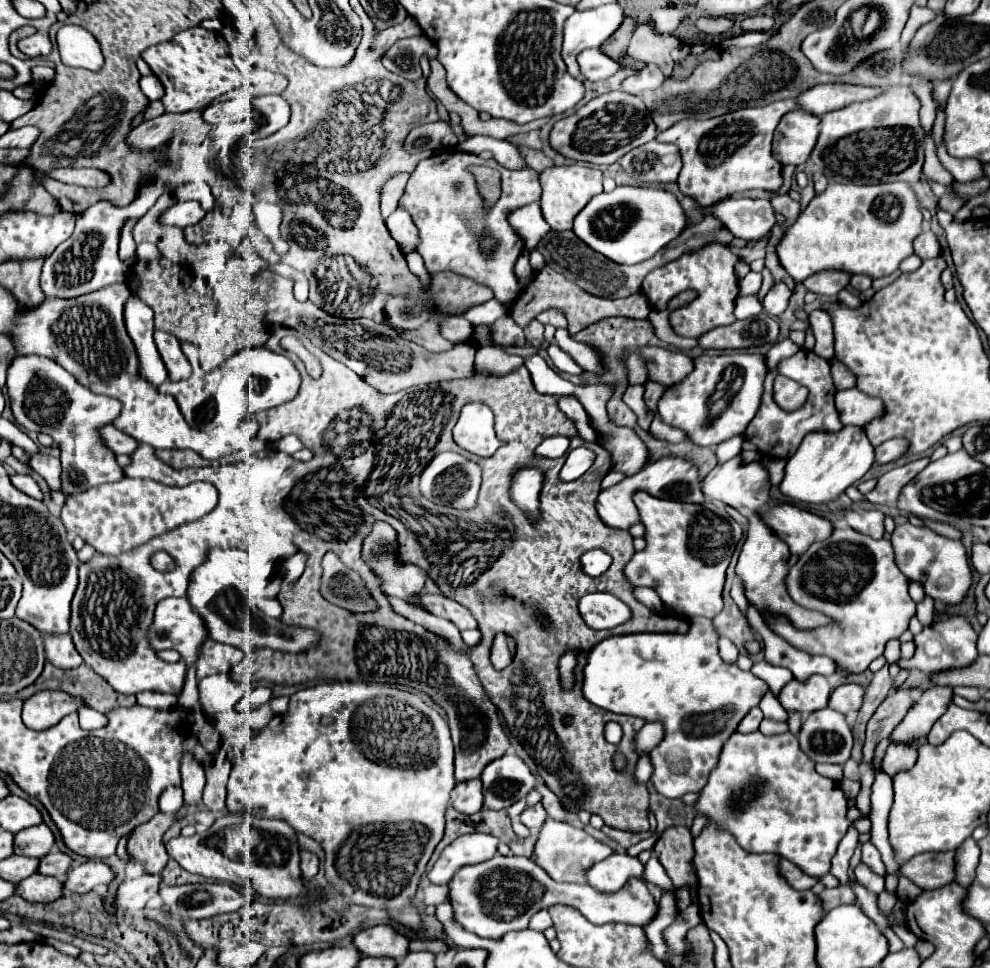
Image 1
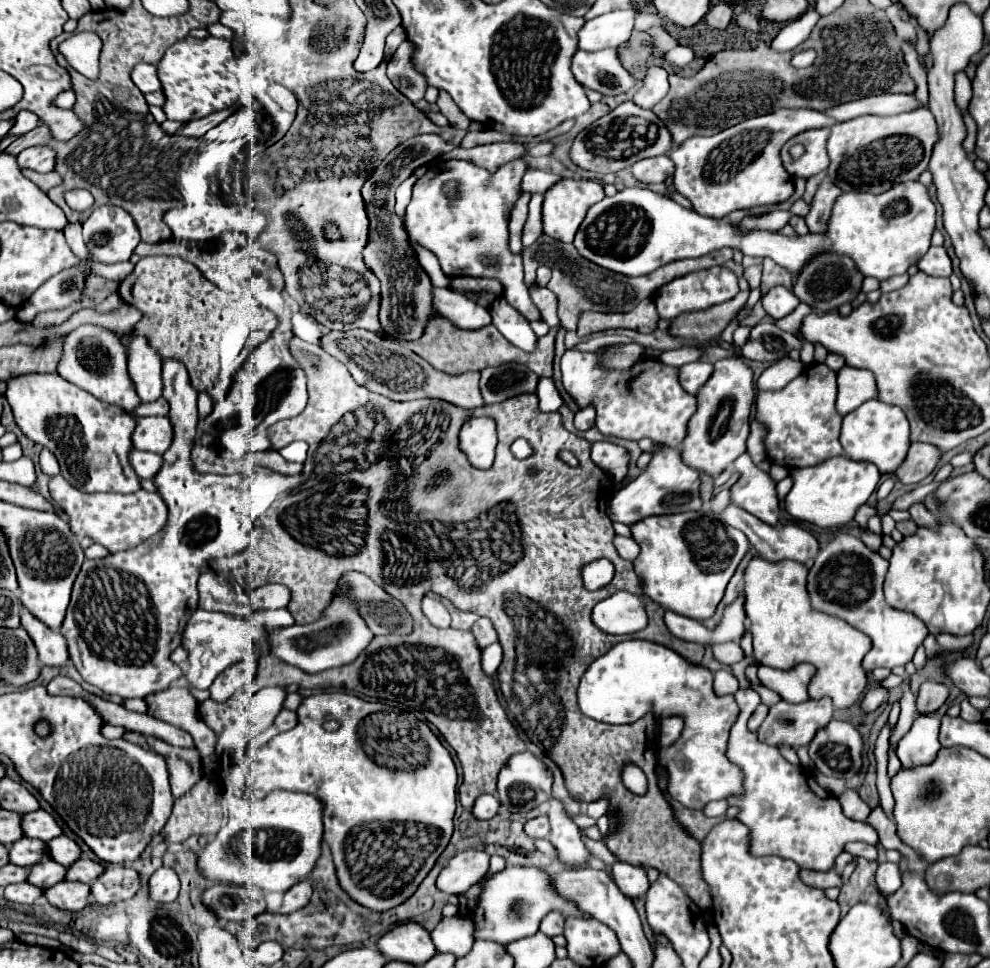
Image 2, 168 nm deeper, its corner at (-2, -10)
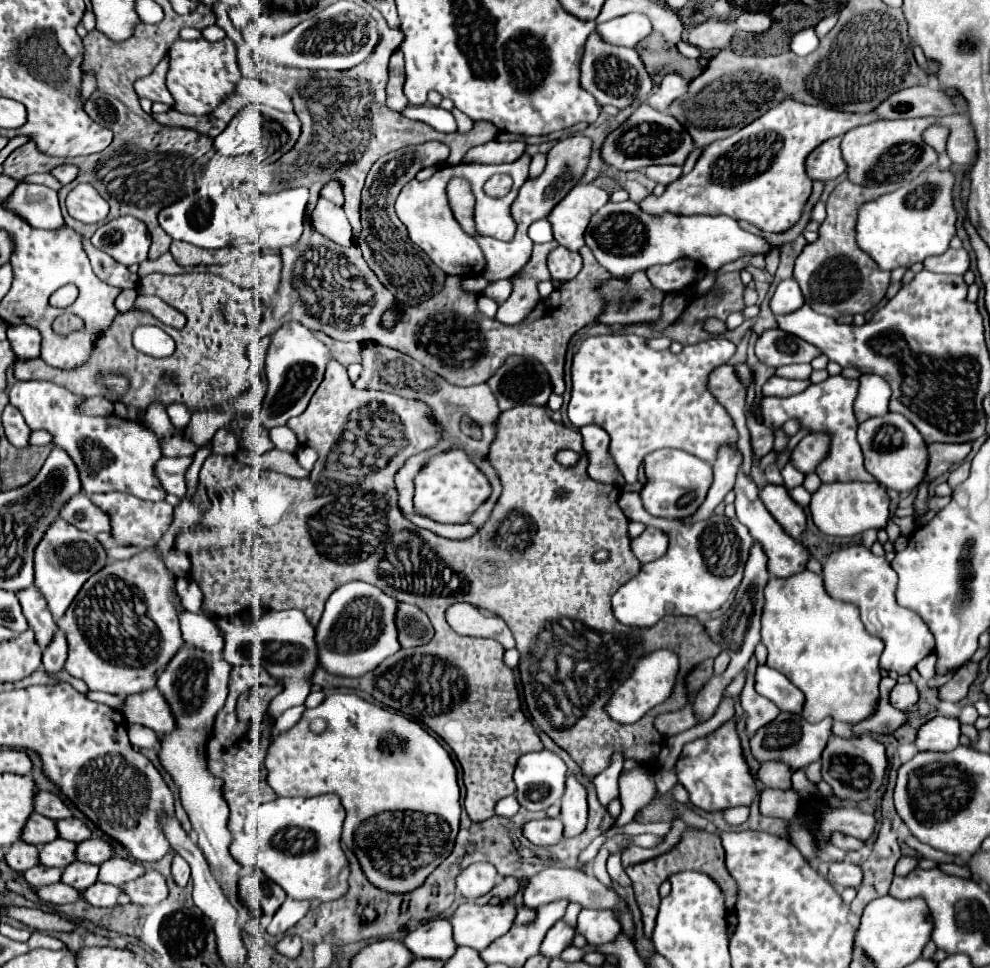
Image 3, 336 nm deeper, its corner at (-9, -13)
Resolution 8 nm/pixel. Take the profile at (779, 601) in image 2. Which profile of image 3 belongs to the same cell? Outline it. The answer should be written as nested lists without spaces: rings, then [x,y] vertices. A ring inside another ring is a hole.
[[[800,571],[788,579],[776,579],[776,577],[770,577],[768,585],[766,585],[766,603],[764,603],[764,613],[762,613],[762,643],[768,647],[768,661],[766,665],[784,673],[804,695],[806,695],[806,703],[804,703],[804,711],[802,711],[802,717],[810,723],[818,723],[822,721],[824,717],[832,717],[834,721],[842,721],[842,723],[850,723],[850,725],[856,725],[864,719],[868,719],[874,711],[876,711],[876,705],[878,705],[878,683],[882,679],[880,675],[880,667],[878,667],[878,659],[884,651],[884,643],[880,637],[876,635],[870,635],[866,631],[866,627],[862,625],[860,621],[860,611],[858,607],[854,607],[854,603],[846,603],[846,601],[840,601],[840,599],[832,599],[826,589],[824,589],[824,583],[822,583],[822,577],[812,573],[812,571]]]

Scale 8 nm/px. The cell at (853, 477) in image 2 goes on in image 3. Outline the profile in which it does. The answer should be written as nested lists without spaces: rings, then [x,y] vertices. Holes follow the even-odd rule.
[[[824,483],[812,495],[810,513],[816,527],[824,535],[832,537],[856,537],[868,529],[886,529],[888,523],[888,495],[886,489],[878,483]]]

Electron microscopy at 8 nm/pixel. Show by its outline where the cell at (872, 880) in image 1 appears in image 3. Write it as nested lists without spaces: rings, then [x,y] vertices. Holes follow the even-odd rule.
[[[902,857],[896,865],[896,875],[908,875],[912,869],[918,867],[918,857]]]

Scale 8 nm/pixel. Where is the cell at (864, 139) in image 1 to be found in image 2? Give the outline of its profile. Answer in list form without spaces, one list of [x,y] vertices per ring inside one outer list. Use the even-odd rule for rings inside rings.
[[[913,108],[911,112],[903,112],[897,116],[859,116],[847,122],[837,122],[831,126],[831,136],[827,142],[827,152],[831,164],[827,168],[827,176],[839,186],[843,192],[871,192],[881,194],[895,184],[917,180],[919,174],[927,168],[931,158],[931,148],[937,142],[937,124],[929,108]]]

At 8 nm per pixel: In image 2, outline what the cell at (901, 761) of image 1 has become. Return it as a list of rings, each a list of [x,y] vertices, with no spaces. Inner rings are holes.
[[[917,716],[911,730],[901,738],[897,756],[903,768],[919,768],[935,760],[941,744],[937,740],[939,720],[933,716]]]

